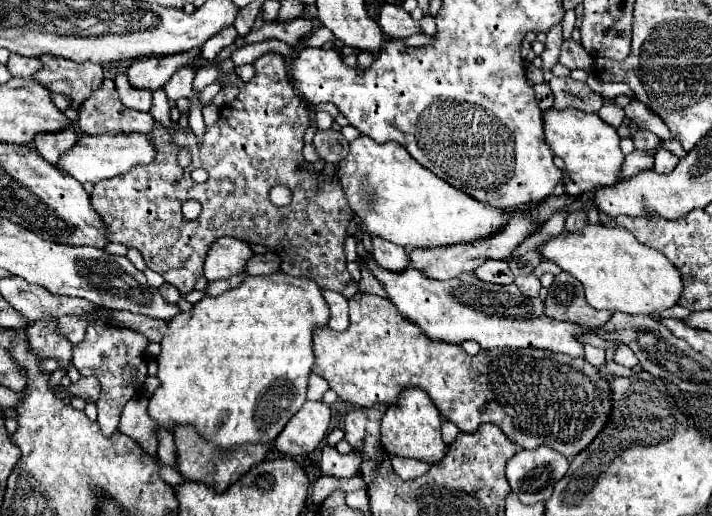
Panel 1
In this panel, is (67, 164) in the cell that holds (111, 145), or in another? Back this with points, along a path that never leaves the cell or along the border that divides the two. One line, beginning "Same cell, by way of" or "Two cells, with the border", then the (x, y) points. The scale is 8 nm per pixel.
Same cell, by way of (101, 153)

